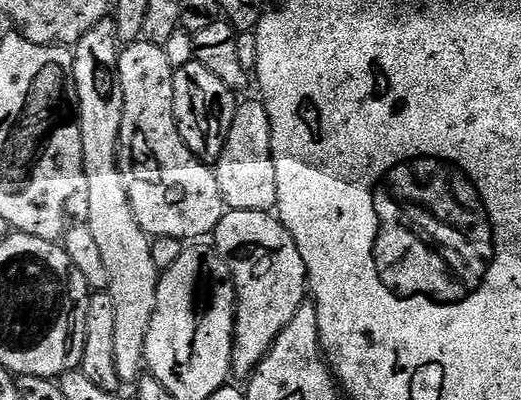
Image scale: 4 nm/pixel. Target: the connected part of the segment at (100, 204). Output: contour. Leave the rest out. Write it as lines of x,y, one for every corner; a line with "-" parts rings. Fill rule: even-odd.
107,16
81,35
81,39
73,46
73,79
77,87
79,100
79,126
81,127
81,151
85,179
89,183
89,211
85,224
93,231
95,242
101,251
103,262
109,270
109,287
116,318
115,352
117,358
117,375
124,383
138,382
145,372
145,339
149,335
149,323
153,323
153,311
157,307
157,283
160,270
153,263
151,250
152,238
137,223
137,215
133,215
133,207
129,203
129,191
125,187
125,175
121,175
119,166
119,136
121,135
121,119
125,107
125,95
121,91
121,75
119,74
119,54
121,42
115,26
114,16

